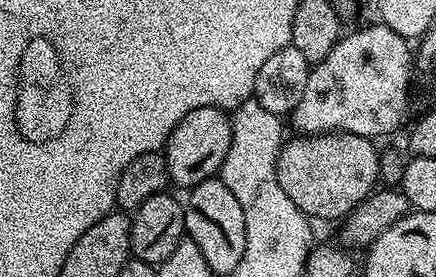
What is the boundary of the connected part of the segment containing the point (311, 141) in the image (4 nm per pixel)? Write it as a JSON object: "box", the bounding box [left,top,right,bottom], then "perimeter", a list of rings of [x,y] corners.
{"box":[277,132,381,222],"perimeter":[[[339,132],[297,135],[294,138],[294,141],[286,140],[281,146],[281,154],[277,156],[277,178],[287,199],[291,199],[291,203],[295,203],[295,207],[299,207],[299,211],[306,217],[322,217],[325,221],[336,222],[348,217],[360,201],[374,192],[379,181],[377,172],[381,166],[381,158],[379,149],[373,146],[376,144],[370,138]]]}

